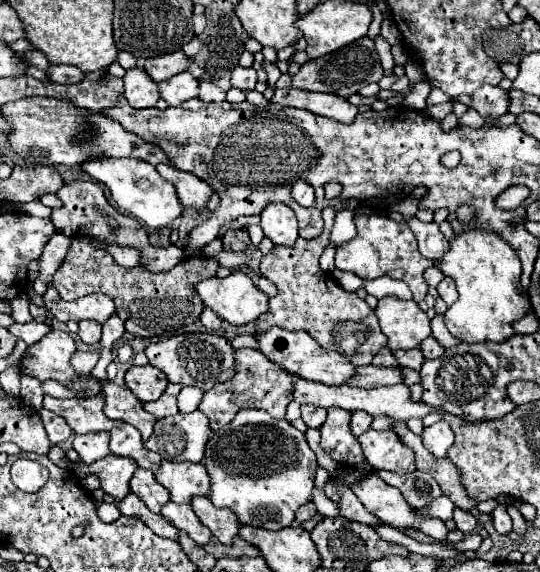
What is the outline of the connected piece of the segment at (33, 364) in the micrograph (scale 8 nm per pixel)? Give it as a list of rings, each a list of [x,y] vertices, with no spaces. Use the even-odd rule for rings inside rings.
[[[50,331],[40,343],[36,345],[30,345],[22,357],[22,373],[24,375],[30,375],[30,377],[36,377],[38,381],[46,381],[46,379],[54,379],[58,381],[60,385],[72,389],[72,391],[78,391],[82,399],[90,399],[90,397],[96,397],[100,391],[102,391],[102,385],[100,381],[92,375],[86,375],[86,377],[80,377],[74,367],[70,365],[70,359],[72,355],[76,353],[76,345],[72,341],[72,337],[68,333],[62,331]]]

